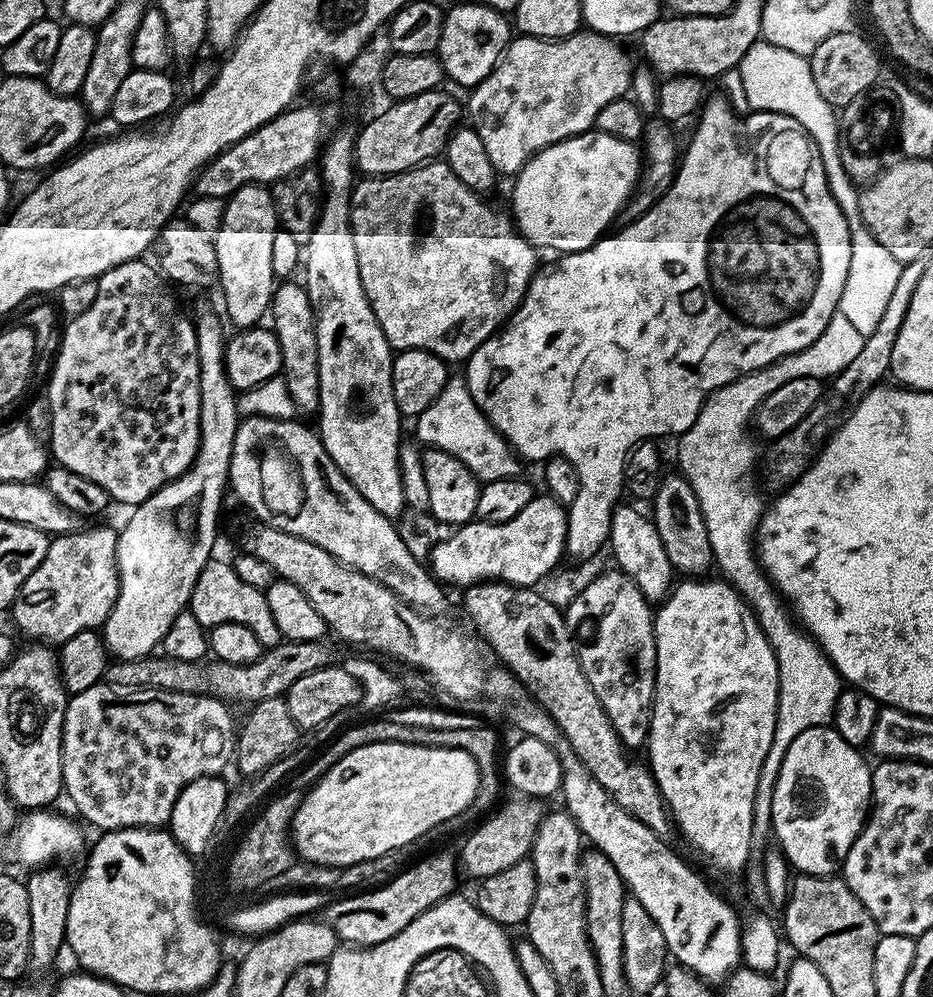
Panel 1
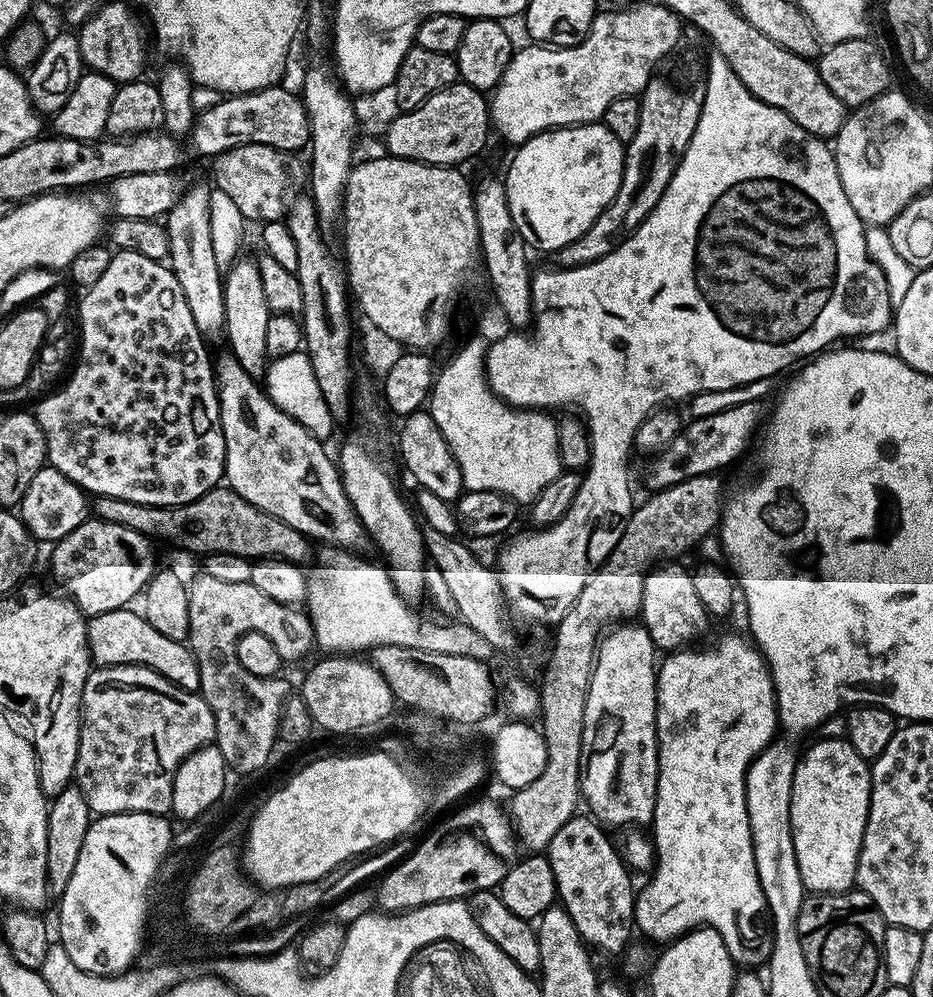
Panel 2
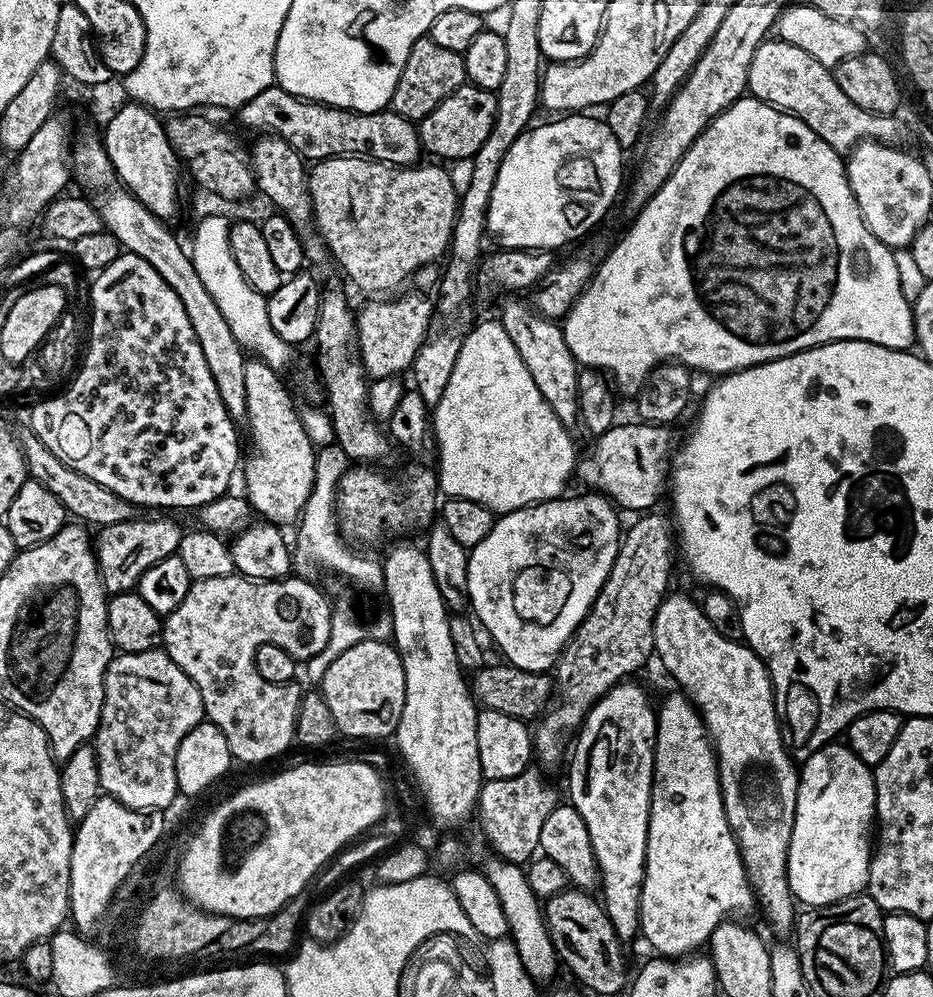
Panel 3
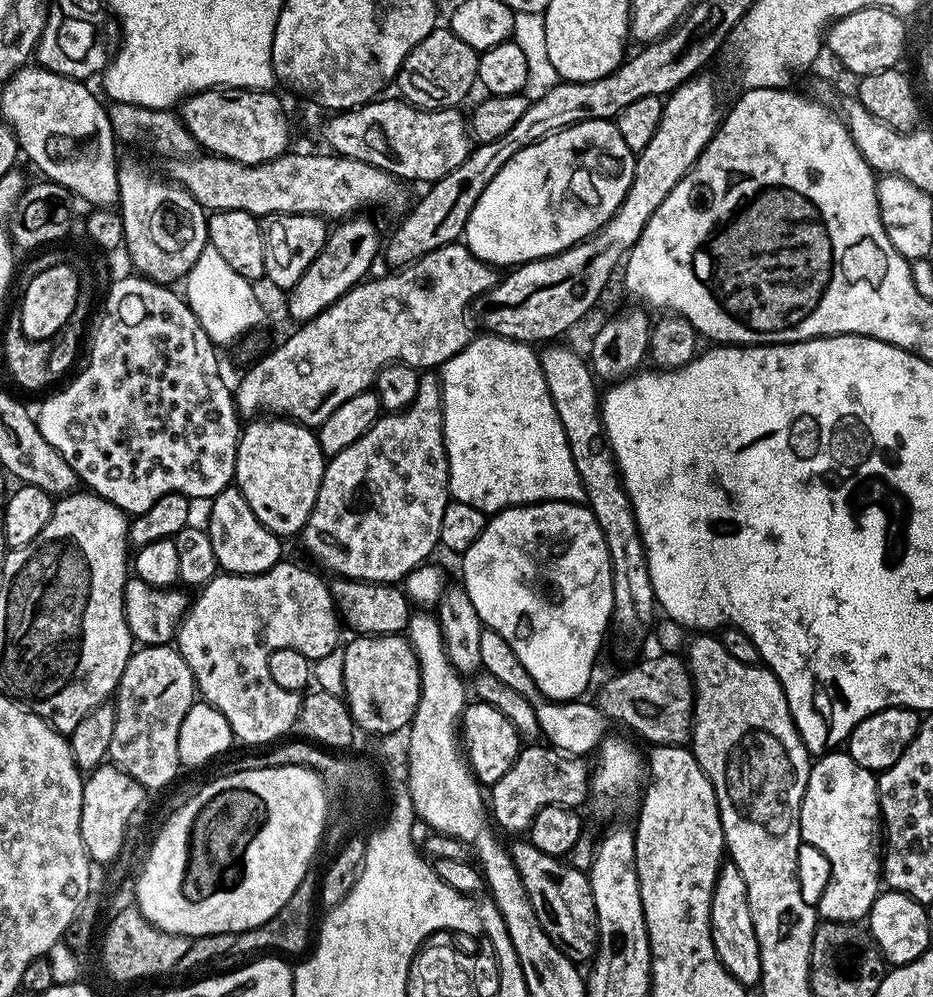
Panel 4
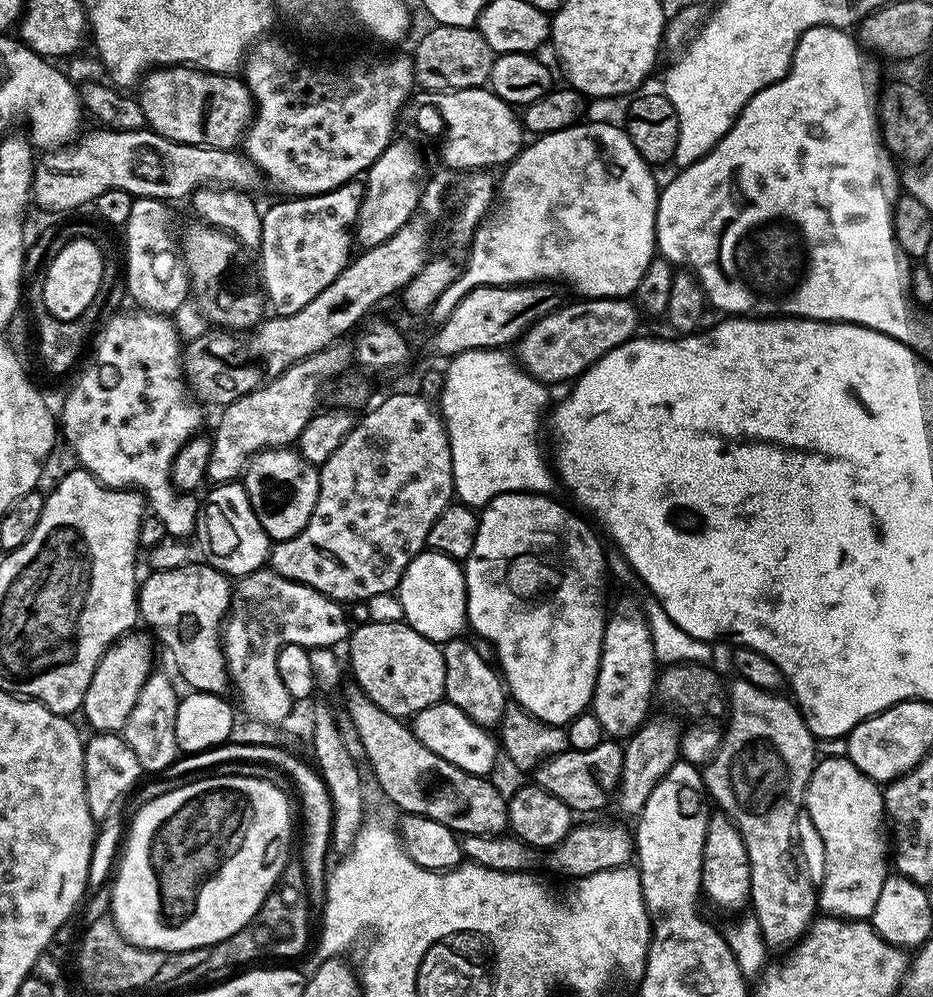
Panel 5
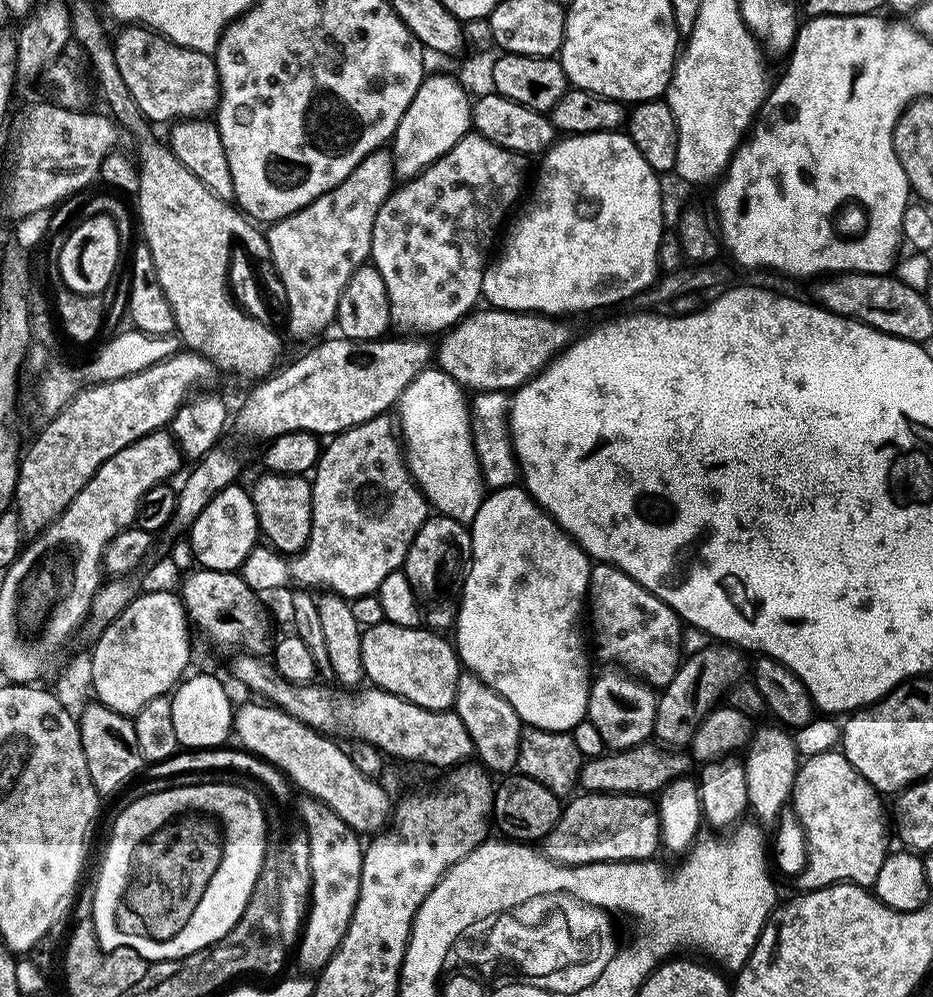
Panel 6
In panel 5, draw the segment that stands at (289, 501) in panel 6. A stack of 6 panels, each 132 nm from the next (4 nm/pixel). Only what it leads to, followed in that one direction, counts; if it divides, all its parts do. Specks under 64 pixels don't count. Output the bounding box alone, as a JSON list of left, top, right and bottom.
[242,447,320,542]

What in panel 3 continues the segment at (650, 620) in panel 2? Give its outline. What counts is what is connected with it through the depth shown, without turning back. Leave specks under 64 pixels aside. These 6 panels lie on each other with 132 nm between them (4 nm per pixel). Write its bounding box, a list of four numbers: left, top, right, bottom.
[654,594,800,932]

